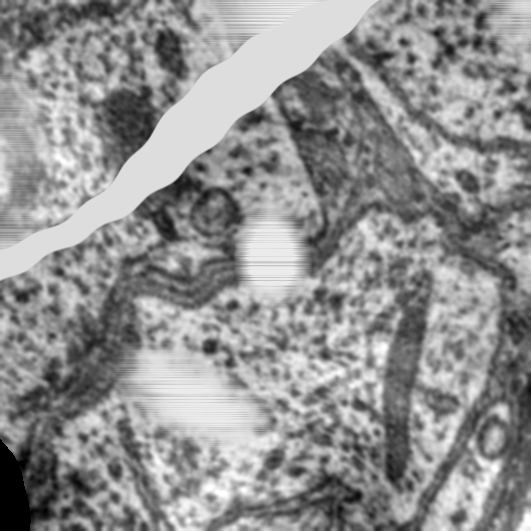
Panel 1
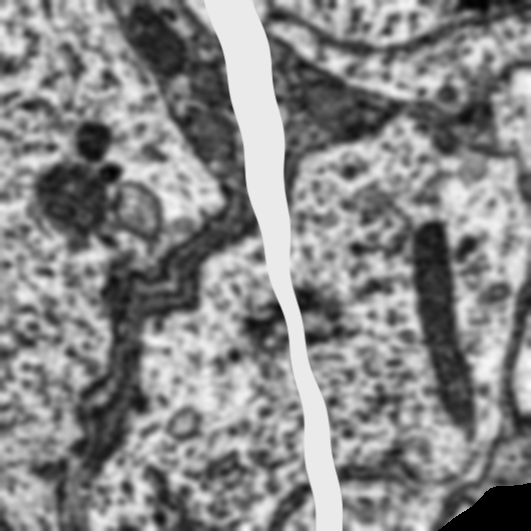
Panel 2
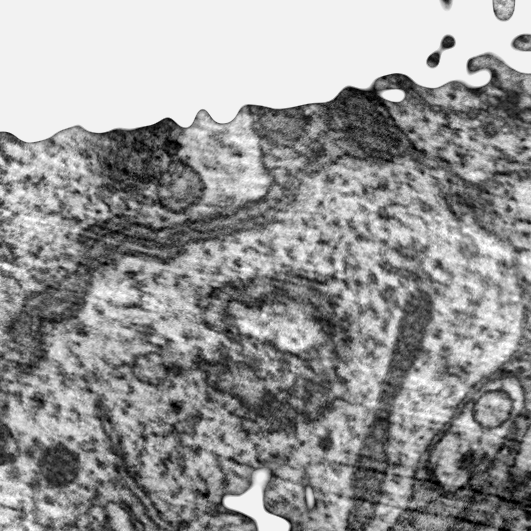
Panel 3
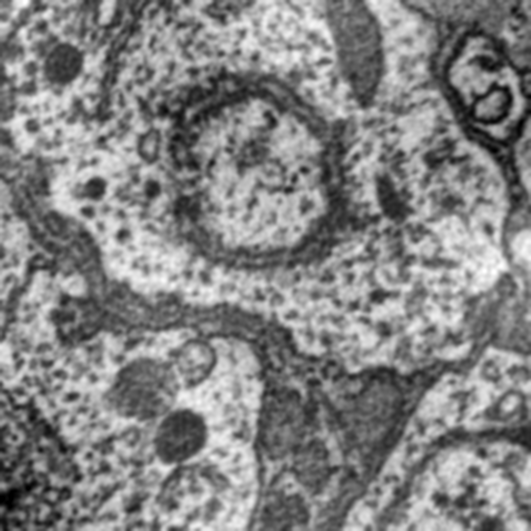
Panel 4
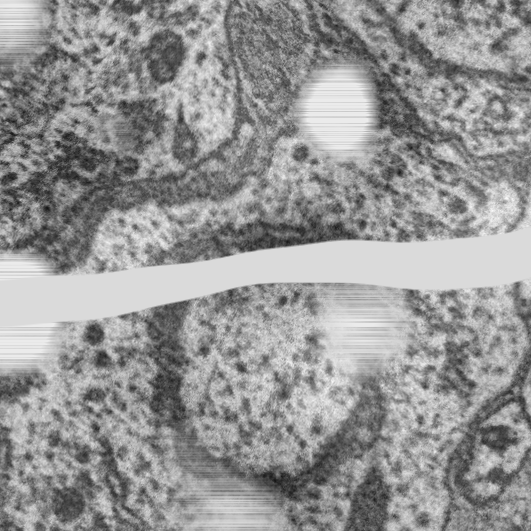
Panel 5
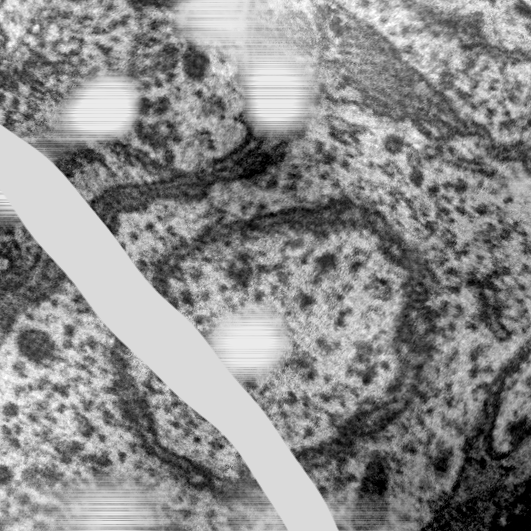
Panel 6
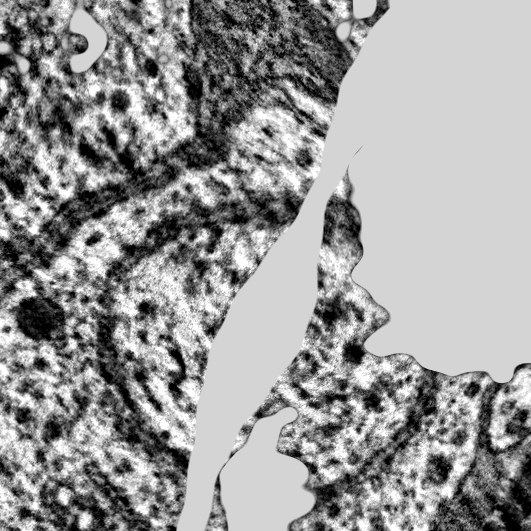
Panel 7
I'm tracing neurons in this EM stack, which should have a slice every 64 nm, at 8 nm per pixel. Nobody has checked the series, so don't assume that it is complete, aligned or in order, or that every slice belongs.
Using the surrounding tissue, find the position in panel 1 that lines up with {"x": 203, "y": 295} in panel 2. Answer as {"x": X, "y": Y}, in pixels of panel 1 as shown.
{"x": 207, "y": 290}

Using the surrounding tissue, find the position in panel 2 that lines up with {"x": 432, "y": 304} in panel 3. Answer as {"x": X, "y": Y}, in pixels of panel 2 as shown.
{"x": 444, "y": 233}

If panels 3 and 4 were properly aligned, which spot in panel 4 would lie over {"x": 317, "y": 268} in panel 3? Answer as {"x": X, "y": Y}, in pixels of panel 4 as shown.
{"x": 303, "y": 255}

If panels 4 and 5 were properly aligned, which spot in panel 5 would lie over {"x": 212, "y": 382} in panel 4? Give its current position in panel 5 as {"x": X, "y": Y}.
{"x": 200, "y": 117}

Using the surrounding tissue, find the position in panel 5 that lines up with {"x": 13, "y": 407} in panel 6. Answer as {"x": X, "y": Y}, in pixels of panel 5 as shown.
{"x": 34, "y": 426}

